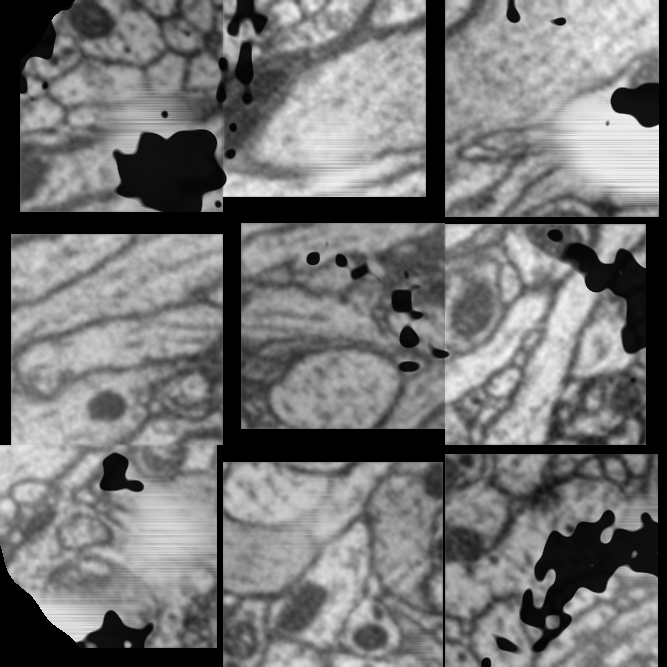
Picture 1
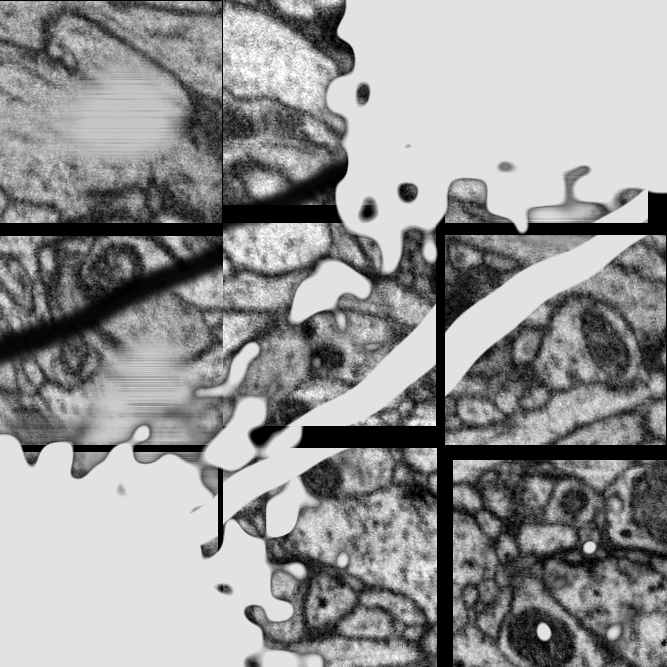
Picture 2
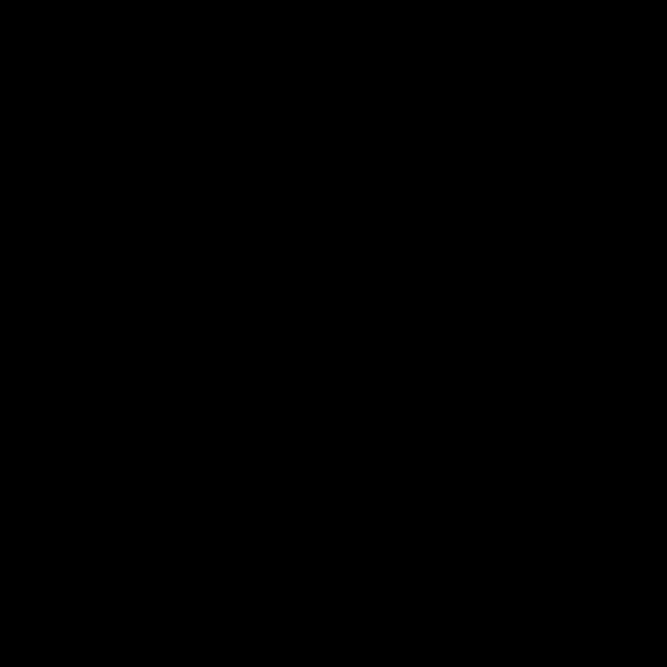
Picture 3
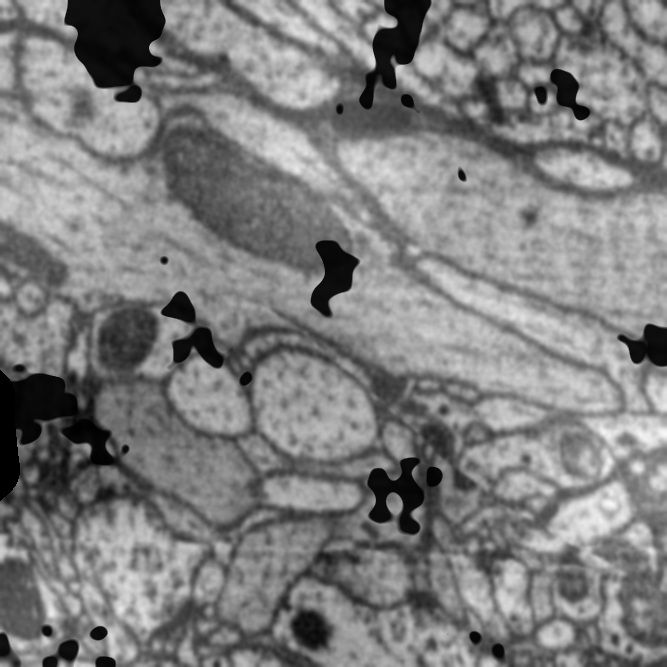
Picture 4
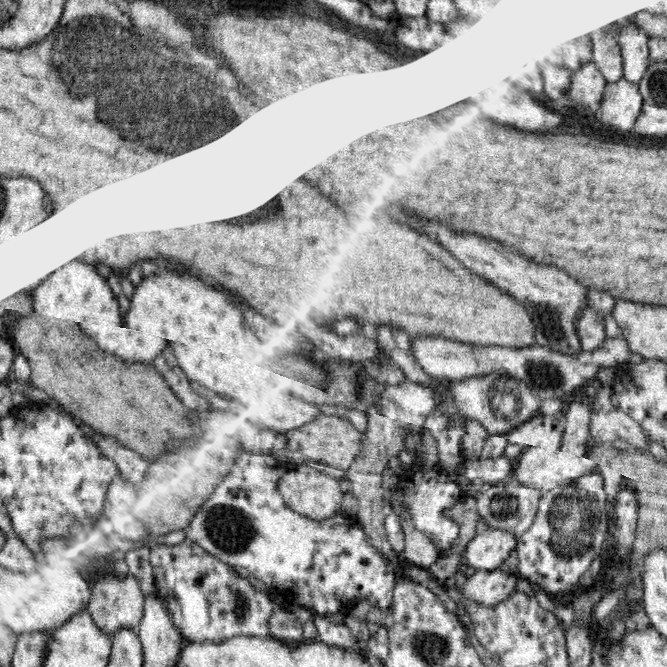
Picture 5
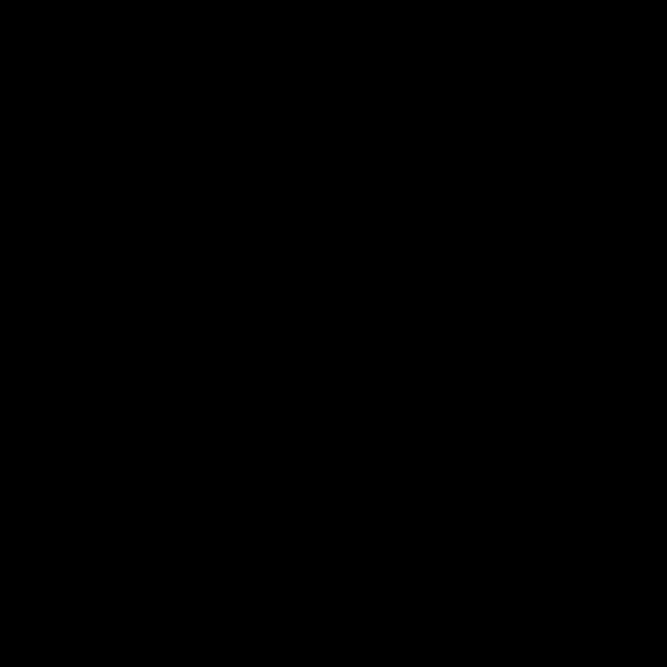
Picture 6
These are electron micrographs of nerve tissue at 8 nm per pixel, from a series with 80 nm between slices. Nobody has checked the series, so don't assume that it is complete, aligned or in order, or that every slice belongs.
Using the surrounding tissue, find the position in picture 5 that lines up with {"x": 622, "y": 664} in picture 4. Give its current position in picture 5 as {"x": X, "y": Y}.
{"x": 536, "y": 582}

